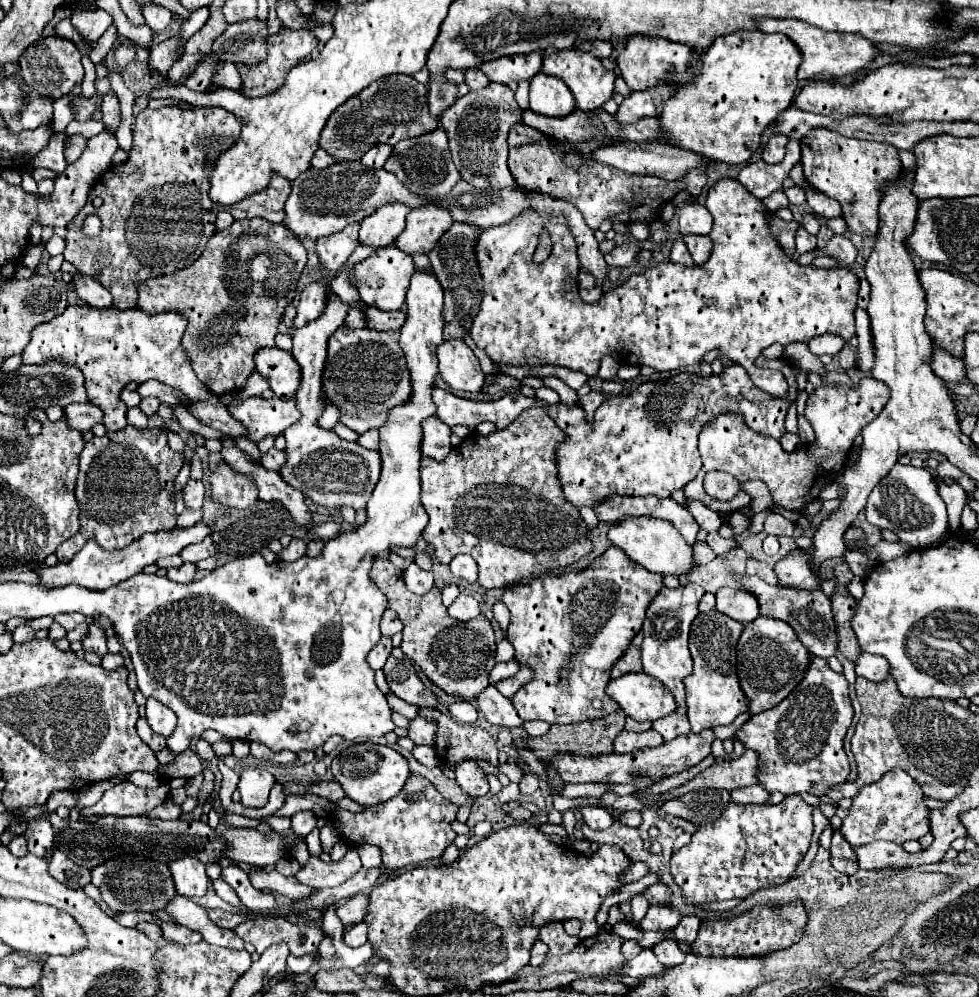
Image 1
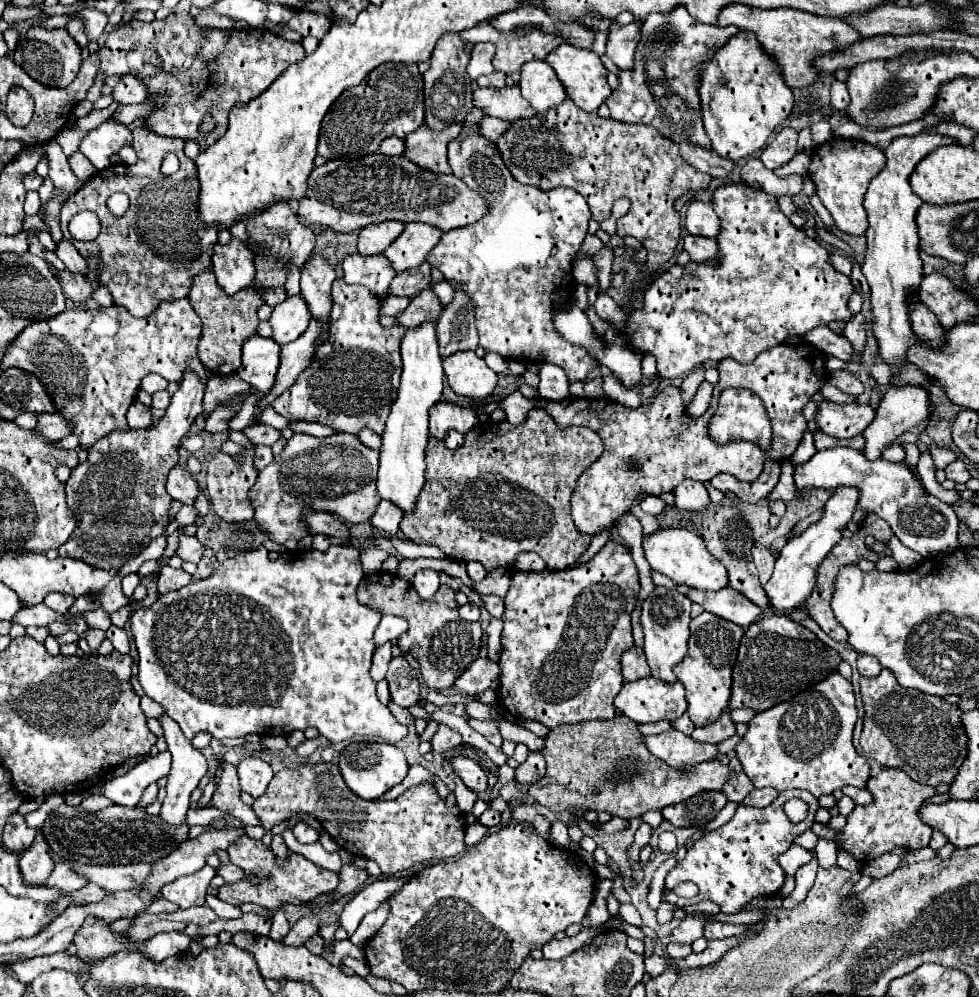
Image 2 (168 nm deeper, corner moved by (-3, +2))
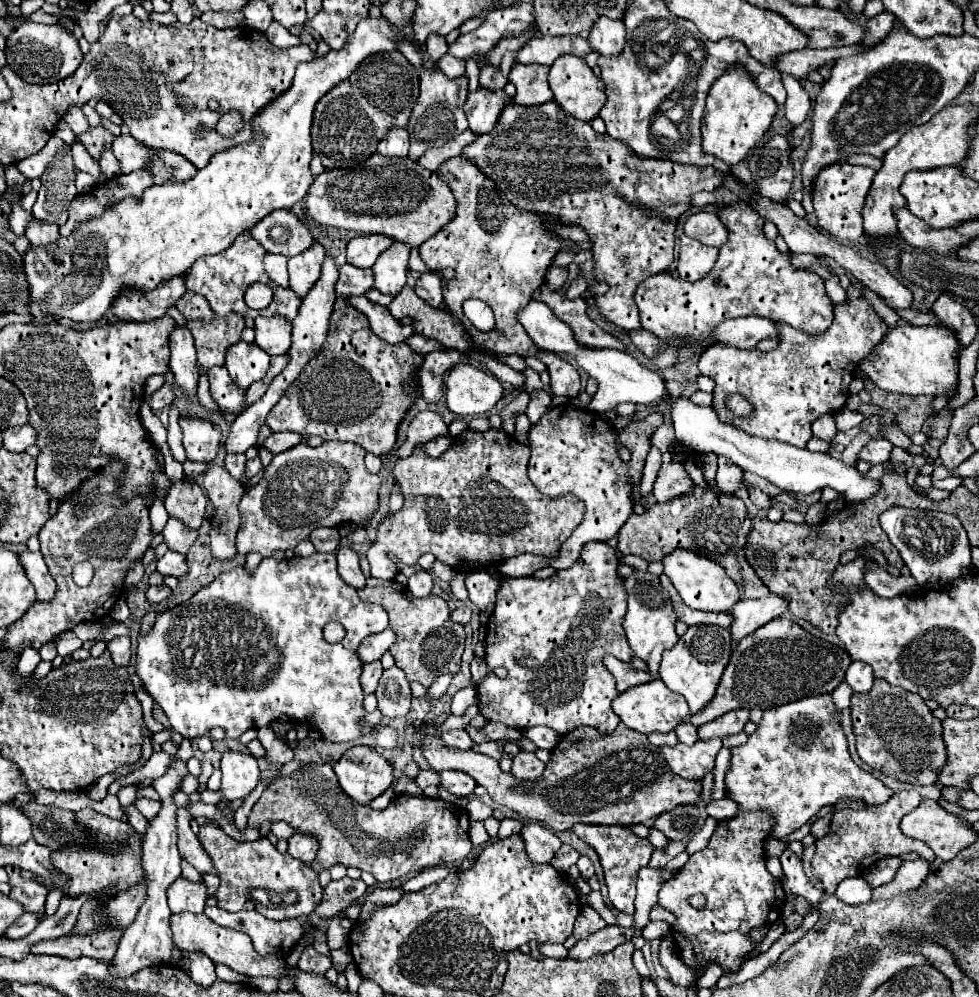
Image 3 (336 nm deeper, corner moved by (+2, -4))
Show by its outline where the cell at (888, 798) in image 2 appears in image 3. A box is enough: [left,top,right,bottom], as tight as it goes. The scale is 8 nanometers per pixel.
[812,790,934,894]

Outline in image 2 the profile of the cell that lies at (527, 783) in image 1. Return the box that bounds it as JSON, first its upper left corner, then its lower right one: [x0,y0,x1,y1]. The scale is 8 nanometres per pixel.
[515,752,545,784]

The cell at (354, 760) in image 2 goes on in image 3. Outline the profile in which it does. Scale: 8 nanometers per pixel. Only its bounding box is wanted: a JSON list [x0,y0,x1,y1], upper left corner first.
[334,746,394,804]

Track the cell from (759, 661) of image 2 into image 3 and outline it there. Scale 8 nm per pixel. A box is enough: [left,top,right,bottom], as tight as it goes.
[688,618,850,726]

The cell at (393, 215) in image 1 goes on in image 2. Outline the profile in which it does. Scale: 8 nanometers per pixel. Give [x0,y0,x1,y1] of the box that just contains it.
[359,220,405,256]

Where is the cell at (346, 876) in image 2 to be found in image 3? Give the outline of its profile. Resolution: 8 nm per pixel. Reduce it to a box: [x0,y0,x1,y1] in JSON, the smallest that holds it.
[314,876,368,918]

